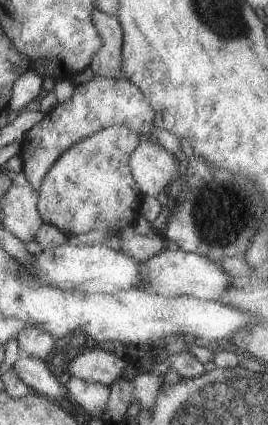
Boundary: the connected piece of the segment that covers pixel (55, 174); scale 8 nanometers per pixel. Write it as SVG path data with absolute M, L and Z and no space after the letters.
M110 126L93 133L68 148L40 182L37 210L44 224L55 225L60 231L80 235L90 230L107 230L120 235L122 230L132 228L141 213L144 193L138 187L129 170L129 157L143 137L128 126Z

